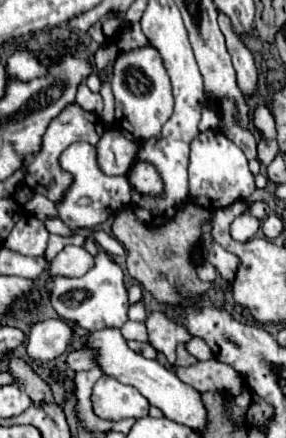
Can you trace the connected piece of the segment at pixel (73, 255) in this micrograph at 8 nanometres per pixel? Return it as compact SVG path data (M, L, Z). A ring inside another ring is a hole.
M65 246L51 262L49 274L61 276L83 276L89 268L93 268L93 256L79 246Z

